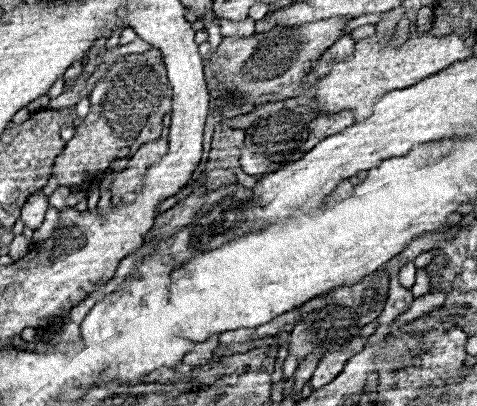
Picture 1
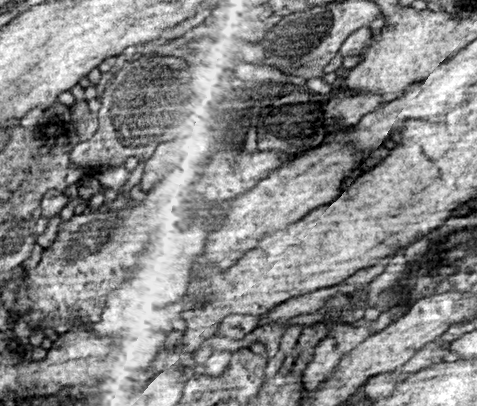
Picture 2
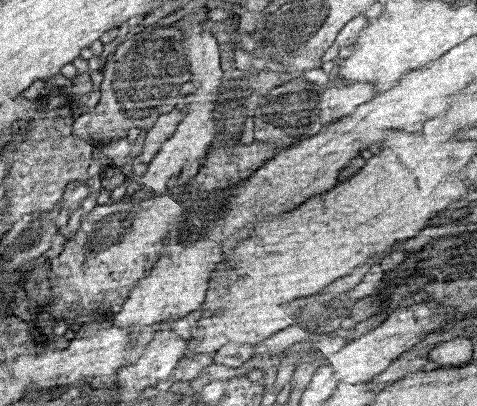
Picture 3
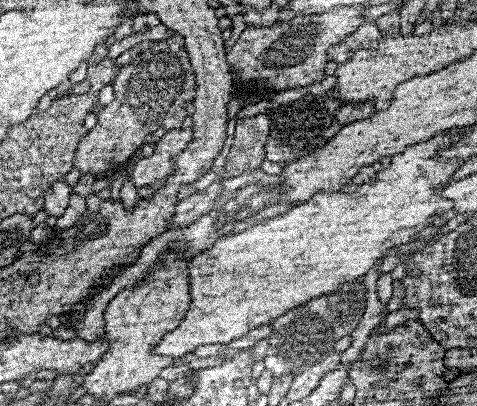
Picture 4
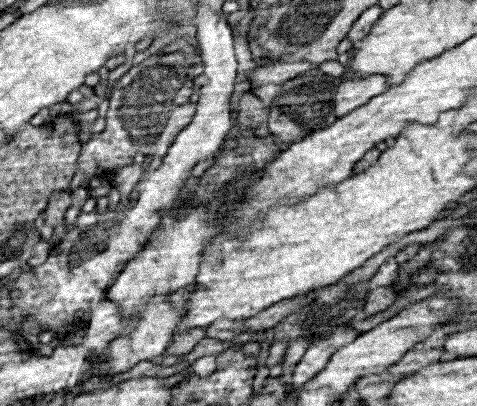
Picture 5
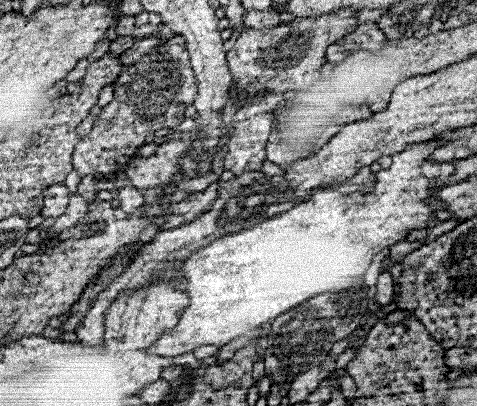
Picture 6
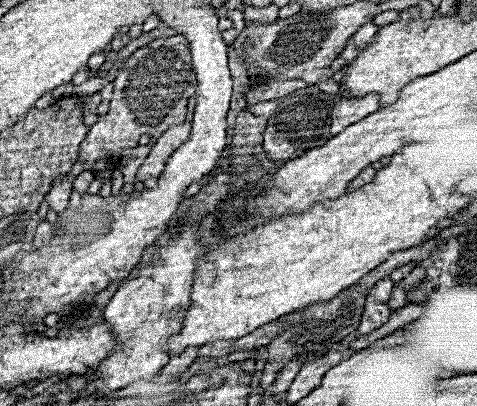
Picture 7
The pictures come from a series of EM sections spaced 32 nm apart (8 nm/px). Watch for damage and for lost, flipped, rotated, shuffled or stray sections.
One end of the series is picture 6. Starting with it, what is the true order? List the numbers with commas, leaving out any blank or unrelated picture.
6, 4, 1, 7, 5, 3, 2

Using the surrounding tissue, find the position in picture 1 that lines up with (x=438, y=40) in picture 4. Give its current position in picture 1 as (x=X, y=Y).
(x=414, y=54)

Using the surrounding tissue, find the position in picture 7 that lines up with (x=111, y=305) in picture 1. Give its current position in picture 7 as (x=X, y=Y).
(x=134, y=291)

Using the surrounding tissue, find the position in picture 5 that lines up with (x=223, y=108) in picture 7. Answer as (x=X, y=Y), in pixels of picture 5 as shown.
(x=228, y=90)

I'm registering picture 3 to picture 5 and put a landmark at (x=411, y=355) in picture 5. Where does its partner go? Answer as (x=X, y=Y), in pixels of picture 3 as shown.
(x=396, y=364)

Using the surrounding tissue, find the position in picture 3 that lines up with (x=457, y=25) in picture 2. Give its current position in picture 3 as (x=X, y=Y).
(x=454, y=14)

